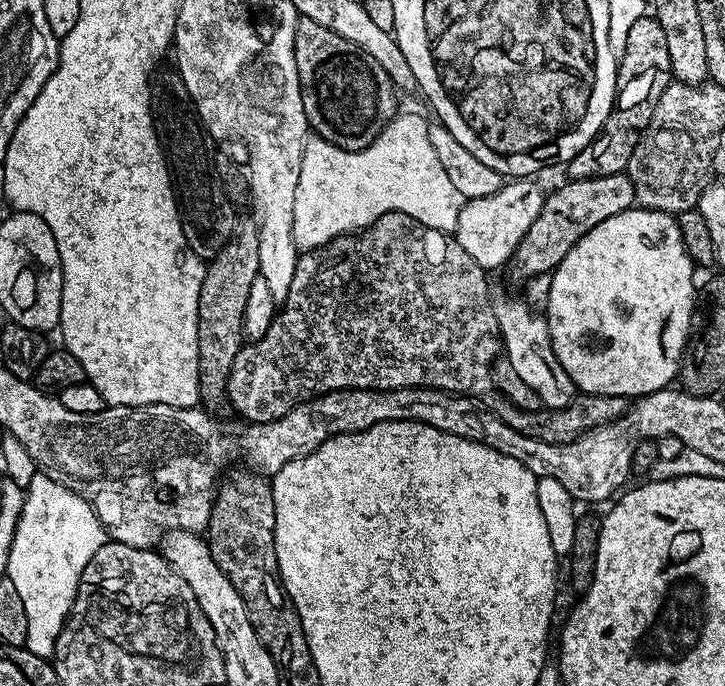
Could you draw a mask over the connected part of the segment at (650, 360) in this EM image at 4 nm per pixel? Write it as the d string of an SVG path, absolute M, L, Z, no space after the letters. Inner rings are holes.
M639 206L627 208L622 214L614 214L614 218L606 218L606 222L598 222L598 226L587 232L570 250L570 254L562 258L560 265L552 269L550 273L552 281L548 284L548 313L546 313L550 338L554 354L558 362L562 362L562 370L570 374L570 378L581 393L639 398L667 388L677 379L680 365L690 344L690 337L694 332L694 313L698 308L698 280L696 284L692 270L694 271L694 263L680 236L677 217L670 212L659 212Z

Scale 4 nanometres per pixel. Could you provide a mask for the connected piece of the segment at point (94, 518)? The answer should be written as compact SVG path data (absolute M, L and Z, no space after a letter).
M39 470L27 486L24 494L22 514L18 518L18 526L14 530L14 538L10 542L7 575L10 582L18 589L26 610L26 642L24 647L31 650L36 657L51 659L55 655L58 634L64 629L64 621L68 619L72 603L78 590L78 582L82 578L82 570L86 570L86 562L98 554L98 550L106 542L106 529L98 518L98 514L74 490L46 478Z

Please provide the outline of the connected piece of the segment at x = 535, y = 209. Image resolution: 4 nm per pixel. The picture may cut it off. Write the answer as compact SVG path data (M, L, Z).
M516 178L511 182L501 183L500 189L494 194L486 198L474 198L462 206L454 239L460 243L462 250L466 250L466 254L470 254L470 258L474 258L474 262L478 262L478 266L482 266L485 270L492 270L492 268L502 267L507 260L509 263L515 257L518 242L526 238L526 230L530 230L534 218L538 218L544 205L545 189L540 189L536 182L532 178Z

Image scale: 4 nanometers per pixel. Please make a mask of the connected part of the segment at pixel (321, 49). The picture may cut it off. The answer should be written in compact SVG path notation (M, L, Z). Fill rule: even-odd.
M300 16L294 34L294 58L309 129L326 142L357 152L370 146L398 115L398 89L388 72L364 48L342 38L333 28Z

